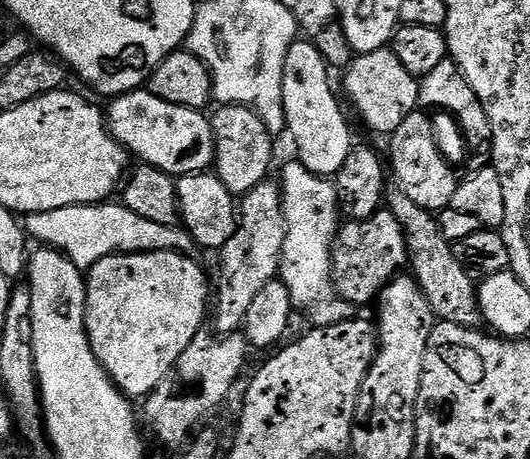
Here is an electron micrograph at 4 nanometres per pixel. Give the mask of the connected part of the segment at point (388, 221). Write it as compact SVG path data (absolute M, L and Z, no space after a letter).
M379 211L363 221L347 220L339 228L332 242L330 268L332 285L346 301L354 305L366 305L375 300L382 288L407 268L404 231L396 223L396 215Z

